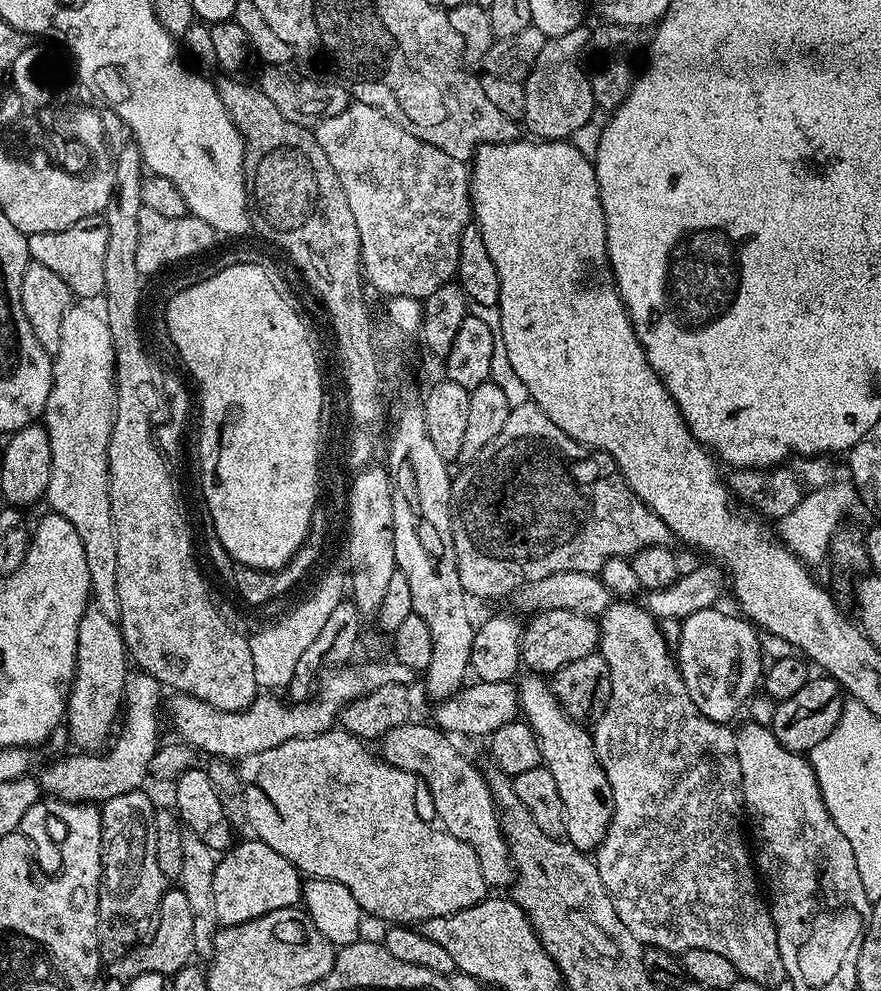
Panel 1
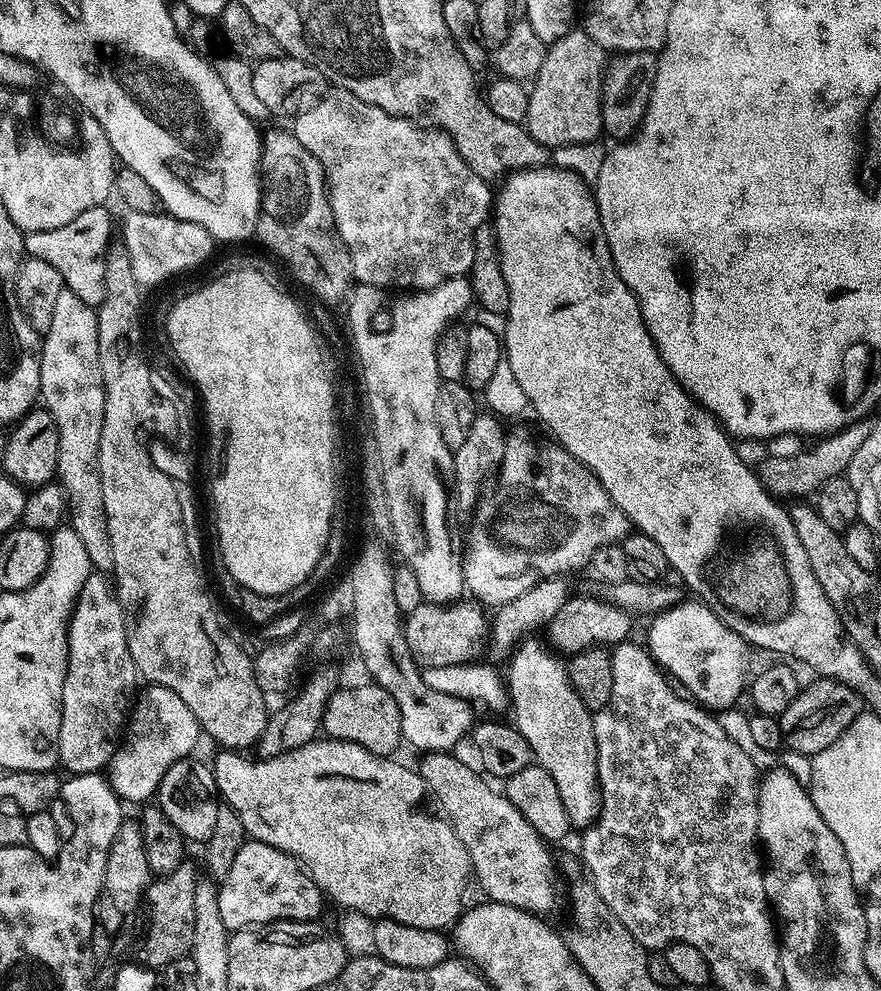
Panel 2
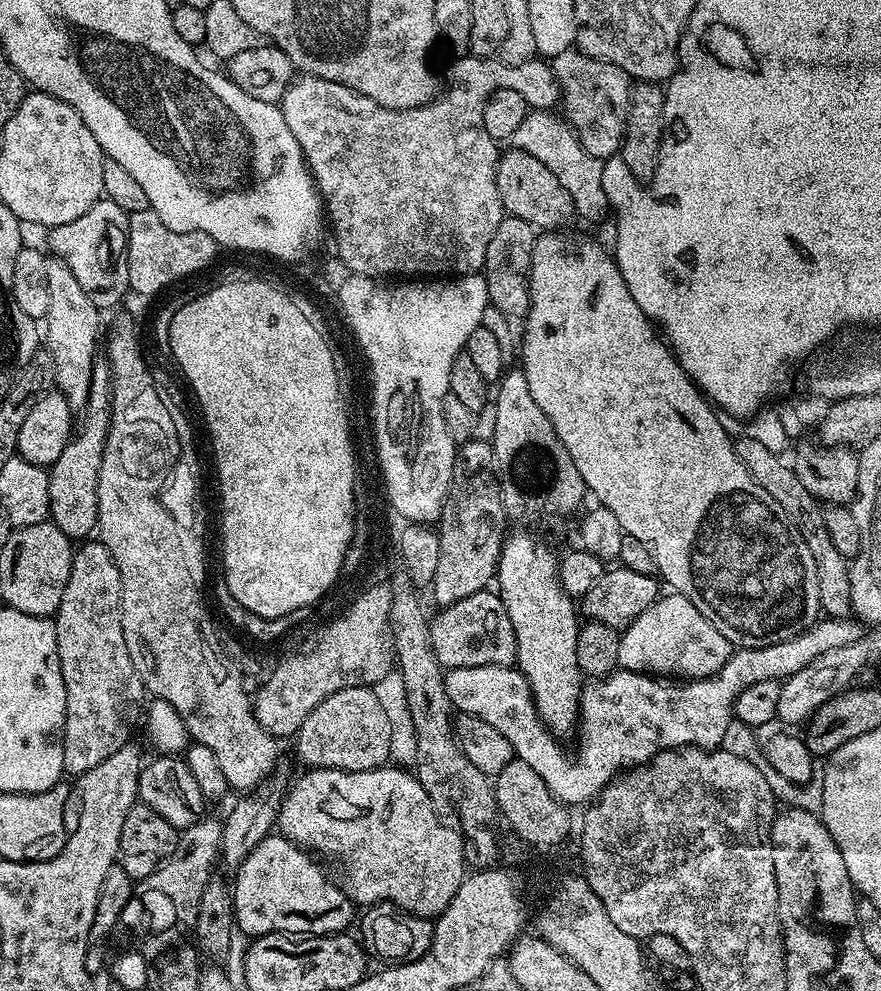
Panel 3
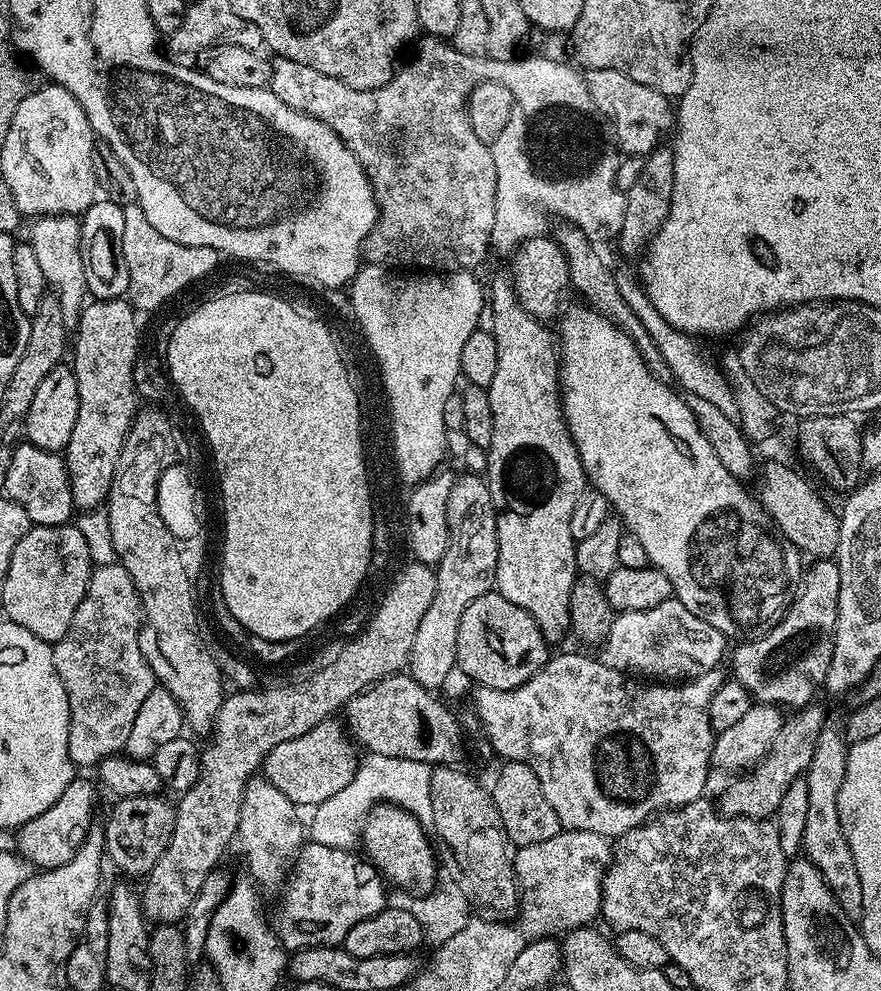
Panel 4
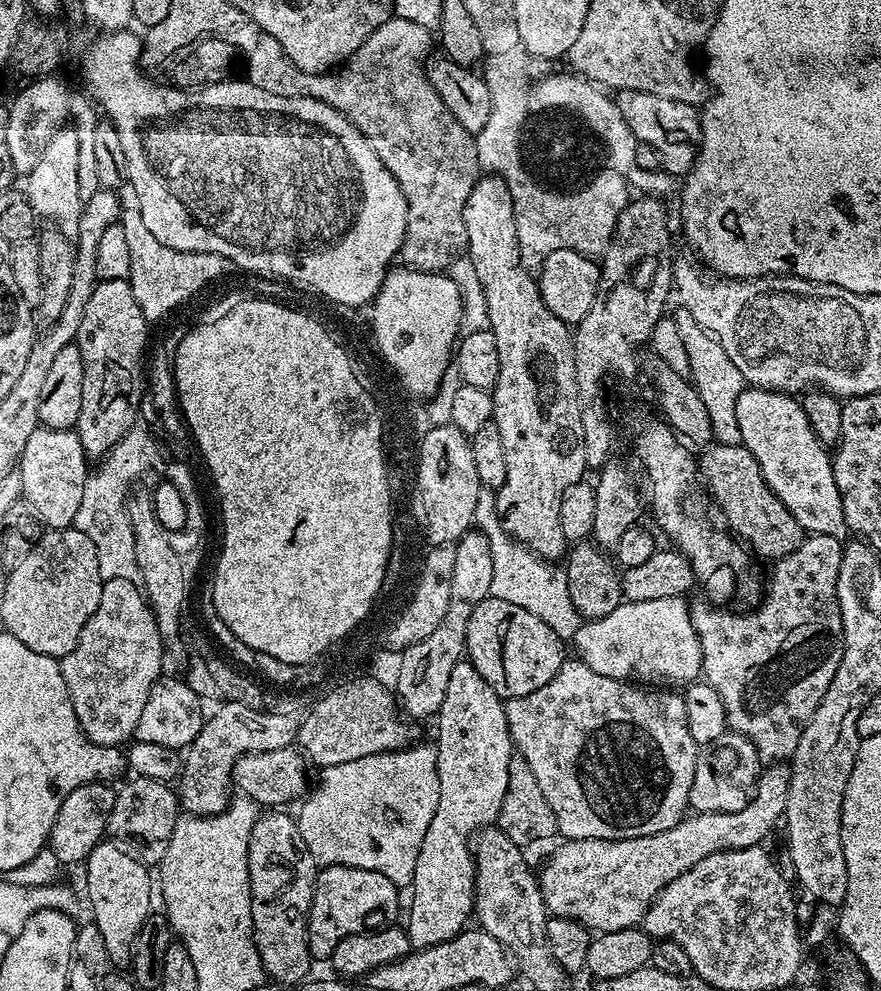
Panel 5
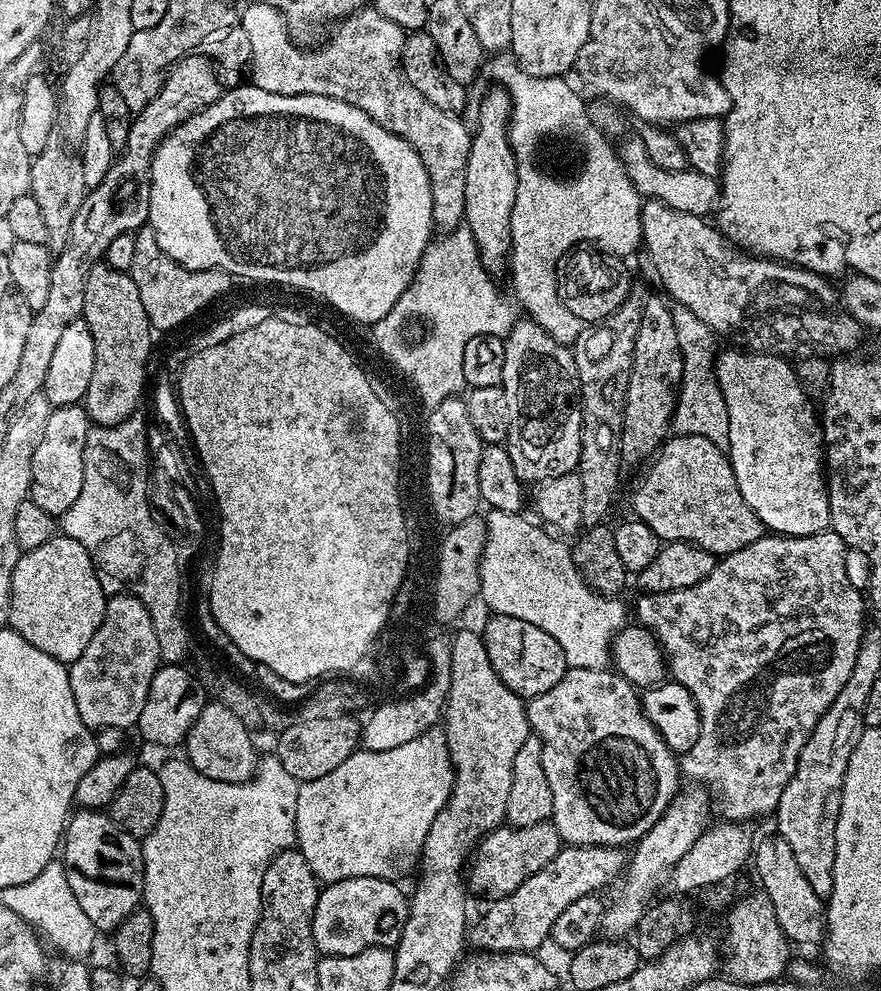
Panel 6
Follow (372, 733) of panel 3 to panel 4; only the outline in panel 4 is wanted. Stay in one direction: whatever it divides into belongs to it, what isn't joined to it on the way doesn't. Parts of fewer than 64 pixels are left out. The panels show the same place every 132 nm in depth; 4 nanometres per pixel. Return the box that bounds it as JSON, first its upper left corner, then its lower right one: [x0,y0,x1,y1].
[262,718,358,806]

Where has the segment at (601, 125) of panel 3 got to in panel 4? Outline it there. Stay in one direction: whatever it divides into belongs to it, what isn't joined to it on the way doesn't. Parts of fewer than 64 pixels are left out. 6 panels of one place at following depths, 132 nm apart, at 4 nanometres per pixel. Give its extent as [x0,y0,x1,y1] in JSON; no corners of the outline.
[583,69,674,158]

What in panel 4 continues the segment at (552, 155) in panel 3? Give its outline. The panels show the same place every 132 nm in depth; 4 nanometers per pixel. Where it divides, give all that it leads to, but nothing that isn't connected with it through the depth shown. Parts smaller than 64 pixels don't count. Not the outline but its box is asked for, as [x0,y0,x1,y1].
[490,120,626,246]

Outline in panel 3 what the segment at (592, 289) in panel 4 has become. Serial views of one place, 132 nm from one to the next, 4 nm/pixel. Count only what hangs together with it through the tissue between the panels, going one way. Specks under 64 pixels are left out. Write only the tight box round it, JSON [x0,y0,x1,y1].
[496,150,574,230]

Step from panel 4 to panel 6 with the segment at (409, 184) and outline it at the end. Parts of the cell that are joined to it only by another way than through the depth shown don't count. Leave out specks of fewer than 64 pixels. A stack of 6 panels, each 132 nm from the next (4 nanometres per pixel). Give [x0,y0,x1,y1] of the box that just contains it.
[240,2,472,234]

